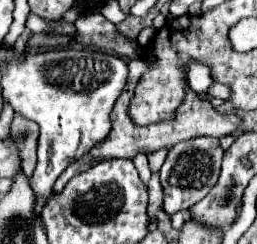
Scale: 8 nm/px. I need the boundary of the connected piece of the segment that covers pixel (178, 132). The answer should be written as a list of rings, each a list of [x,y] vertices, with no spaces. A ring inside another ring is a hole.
[[[129,60],[127,66],[129,69],[127,84],[125,84],[121,96],[117,98],[113,110],[111,110],[111,132],[107,134],[105,140],[101,140],[97,146],[93,146],[93,150],[89,150],[85,156],[81,156],[77,162],[73,162],[57,178],[55,186],[53,186],[53,194],[57,194],[59,190],[63,190],[65,184],[67,184],[67,180],[71,180],[71,176],[75,174],[75,168],[73,168],[75,164],[87,164],[87,162],[99,162],[99,160],[111,160],[111,158],[135,158],[141,152],[143,154],[151,154],[151,152],[161,150],[161,148],[173,148],[177,142],[191,140],[191,138],[197,138],[197,136],[215,136],[215,138],[221,138],[225,134],[231,134],[233,130],[239,130],[239,126],[241,126],[241,118],[239,116],[223,116],[223,114],[219,114],[209,102],[201,100],[188,84],[185,84],[185,102],[181,104],[181,110],[177,112],[177,118],[173,122],[135,126],[129,120],[129,116],[127,116],[127,106],[129,106],[129,100],[131,100],[131,96],[134,94],[141,74],[145,72],[145,62],[141,62],[141,60]]]

